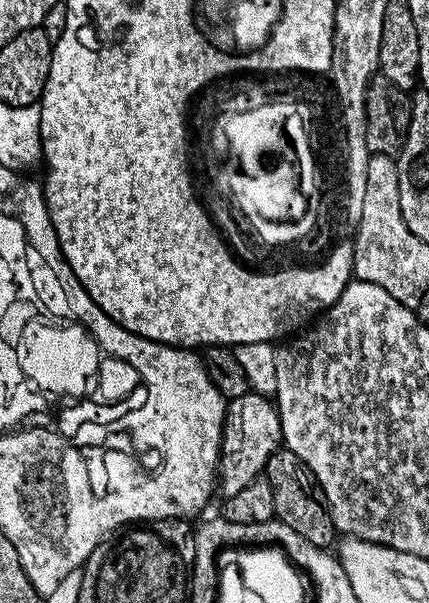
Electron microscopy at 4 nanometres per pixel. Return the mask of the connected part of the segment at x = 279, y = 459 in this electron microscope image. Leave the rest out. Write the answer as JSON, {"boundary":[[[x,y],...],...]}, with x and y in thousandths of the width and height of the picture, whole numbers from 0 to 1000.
{"boundary":[[[655,745],[629,758],[629,765],[615,773],[615,788],[622,793],[629,811],[639,818],[641,859],[657,862],[695,891],[713,891],[723,904],[772,909],[786,892],[783,872],[774,867],[774,852],[765,842],[765,833],[755,823],[755,813],[741,804],[732,784],[681,748]]]}

